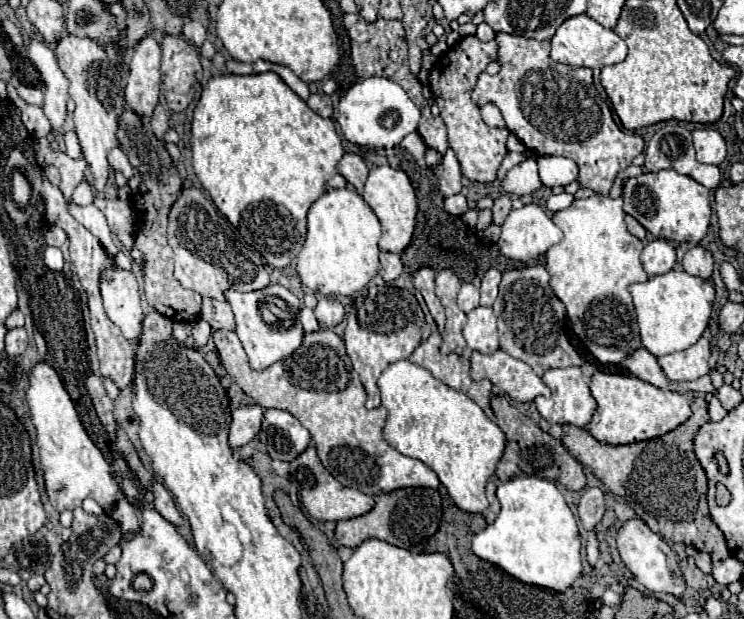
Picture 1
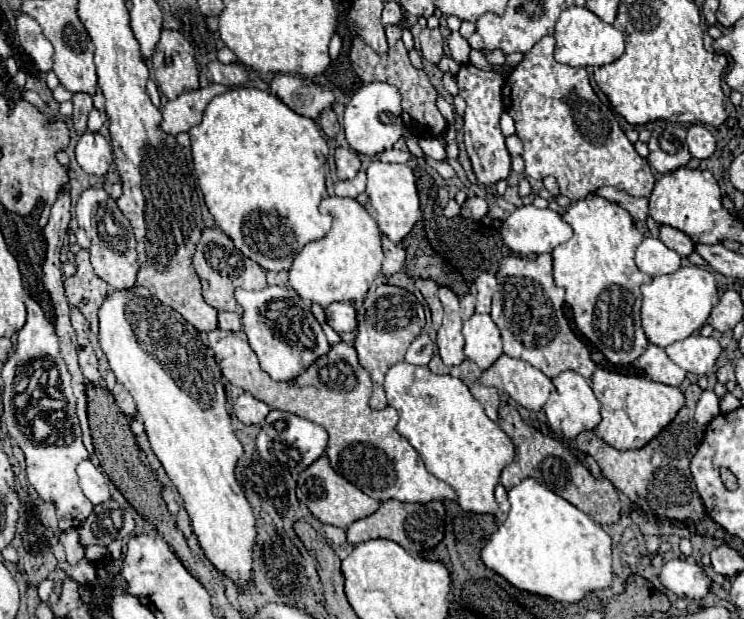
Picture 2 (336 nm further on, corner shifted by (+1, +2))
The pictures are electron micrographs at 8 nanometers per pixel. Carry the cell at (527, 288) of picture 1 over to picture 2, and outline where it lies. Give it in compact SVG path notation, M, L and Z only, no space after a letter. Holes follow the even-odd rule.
M550 253L539 254L533 260L519 256L503 258L497 272L497 282L503 286L503 316L507 320L507 330L511 332L503 334L505 354L529 362L549 378L555 378L565 370L573 370L585 378L591 378L597 365L592 361L587 346L573 334L565 318L565 290L555 286L551 272L553 259Z

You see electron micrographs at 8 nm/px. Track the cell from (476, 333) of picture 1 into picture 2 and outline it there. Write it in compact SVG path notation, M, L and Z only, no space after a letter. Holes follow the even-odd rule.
M473 314L467 322L463 322L463 336L465 356L481 370L489 368L503 354L499 330L489 314Z

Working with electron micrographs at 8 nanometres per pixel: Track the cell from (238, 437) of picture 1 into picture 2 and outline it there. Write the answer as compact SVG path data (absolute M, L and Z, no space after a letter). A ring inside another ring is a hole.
M241 394L235 402L233 402L233 410L237 420L241 420L243 424L251 426L251 424L261 424L265 420L265 416L269 414L269 406L257 398L253 398L251 394Z

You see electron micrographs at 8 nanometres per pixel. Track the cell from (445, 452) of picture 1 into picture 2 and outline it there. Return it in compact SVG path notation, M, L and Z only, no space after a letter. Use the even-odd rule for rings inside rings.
M397 362L395 366L389 368L383 388L387 392L389 406L393 406L399 412L397 432L405 436L411 442L411 446L419 452L427 470L455 490L457 504L467 512L495 514L497 502L495 502L493 490L499 482L501 470L515 456L515 444L493 420L487 418L487 414L483 412L483 406L473 398L469 388L451 374L439 376L439 374L433 374L427 366L413 366L407 362Z

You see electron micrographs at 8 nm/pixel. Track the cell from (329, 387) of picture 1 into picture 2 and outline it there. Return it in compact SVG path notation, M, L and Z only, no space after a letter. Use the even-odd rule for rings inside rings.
M213 330L207 334L209 336L209 348L215 352L215 360L221 368L221 374L233 384L243 388L245 392L253 394L257 400L263 400L269 408L275 410L285 410L291 414L297 414L301 418L307 418L319 426L323 426L329 434L329 442L327 442L327 458L333 466L333 470L337 474L341 474L345 480L349 480L353 486L357 486L359 490L363 490L367 496L383 502L383 500L399 500L399 502L429 502L429 500L455 500L455 492L449 484L445 484L443 480L435 478L433 474L427 472L421 456L417 454L417 450L401 436L397 434L395 426L397 426L397 410L387 406L383 410L371 410L369 408L369 398L371 398L371 378L369 372L361 368L361 364L357 362L357 352L353 348L353 344L347 342L339 342L333 344L329 354L321 356L317 362L313 362L313 366L309 366L303 374L299 374L295 380L289 382L275 382L269 378L269 374L265 374L259 368L257 356L251 350L245 332L223 332L223 330Z

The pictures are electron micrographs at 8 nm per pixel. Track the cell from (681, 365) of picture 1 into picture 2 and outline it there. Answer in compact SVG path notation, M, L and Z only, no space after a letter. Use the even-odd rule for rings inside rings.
M693 334L681 342L673 342L665 348L665 352L685 372L705 376L715 368L715 362L721 354L721 346L715 338Z

